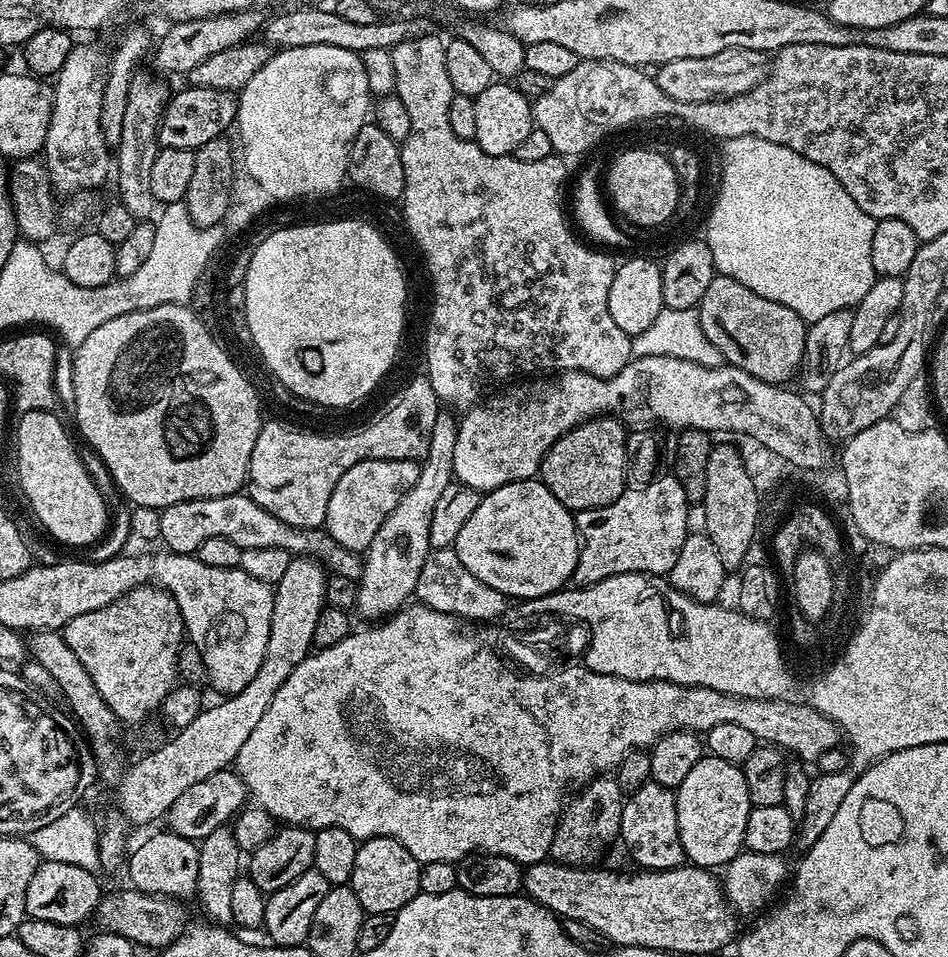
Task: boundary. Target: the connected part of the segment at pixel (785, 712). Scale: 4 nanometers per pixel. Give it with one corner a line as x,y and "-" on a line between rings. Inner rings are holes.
416,602
404,606
385,622
377,623
377,628
369,632
353,631
338,646
330,646
313,651
298,667
278,686
278,694
266,706
258,726
246,738
242,750
238,750
234,768
242,777
247,791
257,805
266,809
277,821
287,822
292,826
303,826
313,830
321,828
341,828
346,830
358,842
375,836
394,838
414,854
421,865
432,862
455,862
471,852
489,852
502,854
516,861
521,866
536,864
549,859
552,840
556,828
560,825
561,815
566,807
568,788
583,786
601,774
611,773
619,768
631,752
647,749
671,732
694,732
707,734
711,728
722,722
738,722
746,726
757,741
779,746
789,753
797,752
802,759
815,762
826,750
840,748
842,729
829,716
815,712
805,703
787,704
784,698
778,700
744,700
740,696
722,694
709,688
694,688
687,684
675,684
669,680
627,680
602,672
595,672
587,666
553,670
547,676
525,674
510,666
507,668
482,641
468,632
456,629
457,617
450,613
440,613
426,605

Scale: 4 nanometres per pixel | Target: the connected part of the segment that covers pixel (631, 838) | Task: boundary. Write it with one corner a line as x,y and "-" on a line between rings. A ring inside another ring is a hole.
646,783
638,790
634,790
624,802
622,810
622,822
620,823
619,843
624,843
626,851
632,855
633,865
644,870
661,872
671,868
685,867
686,857
682,838
678,834
678,810
676,809
676,793
673,789
661,784

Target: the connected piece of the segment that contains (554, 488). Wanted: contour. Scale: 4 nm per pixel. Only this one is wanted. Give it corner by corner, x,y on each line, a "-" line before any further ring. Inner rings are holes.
619,419
587,420
550,446
540,464
539,479
548,487
550,494
554,494
554,498
573,513
606,506
626,490
625,439
626,428

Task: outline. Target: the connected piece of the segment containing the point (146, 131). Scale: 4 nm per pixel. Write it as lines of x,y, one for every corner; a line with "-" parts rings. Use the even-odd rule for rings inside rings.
136,78
128,85
126,108
120,123
120,139
114,148
114,176
116,172
116,184
120,187
119,203
124,204
130,214
134,214
137,222
151,221
158,208
156,199
149,192
150,166
154,166
158,151
160,115
164,113
169,99
170,91
160,80

